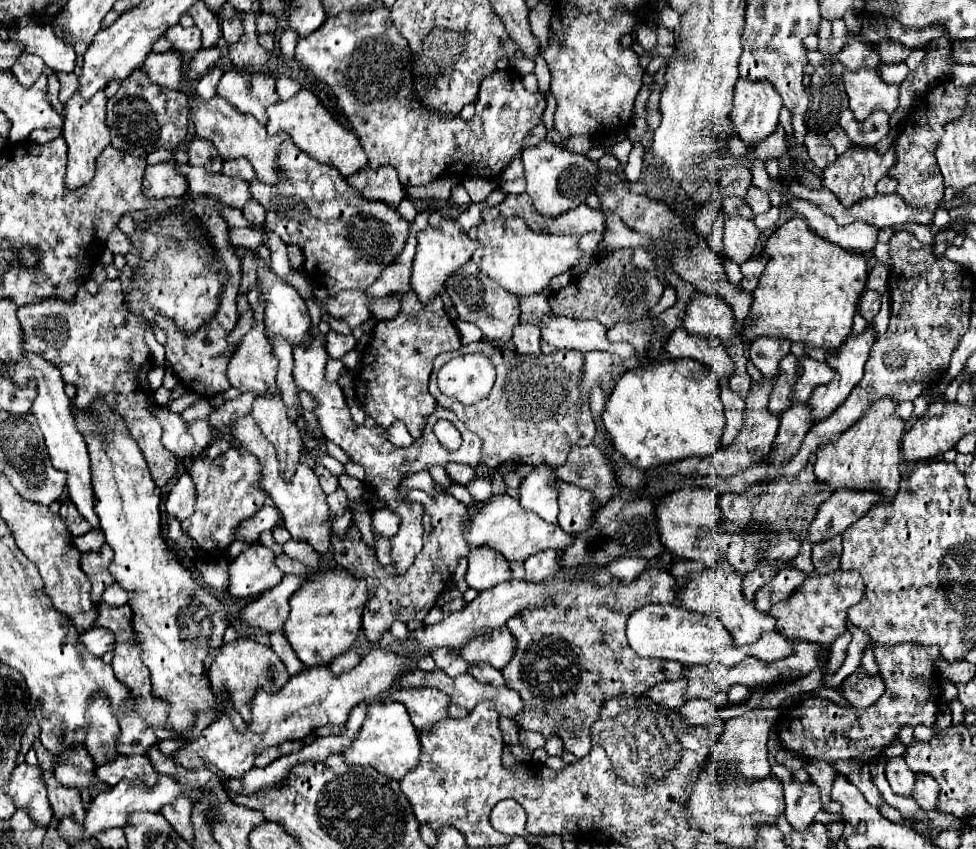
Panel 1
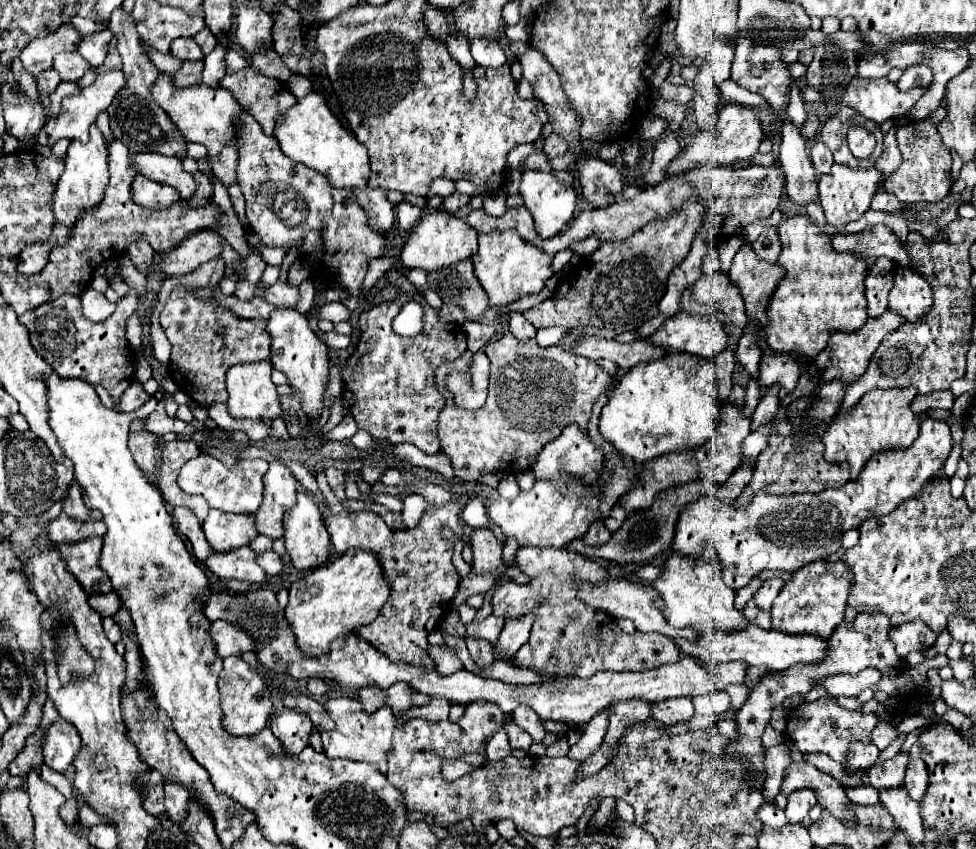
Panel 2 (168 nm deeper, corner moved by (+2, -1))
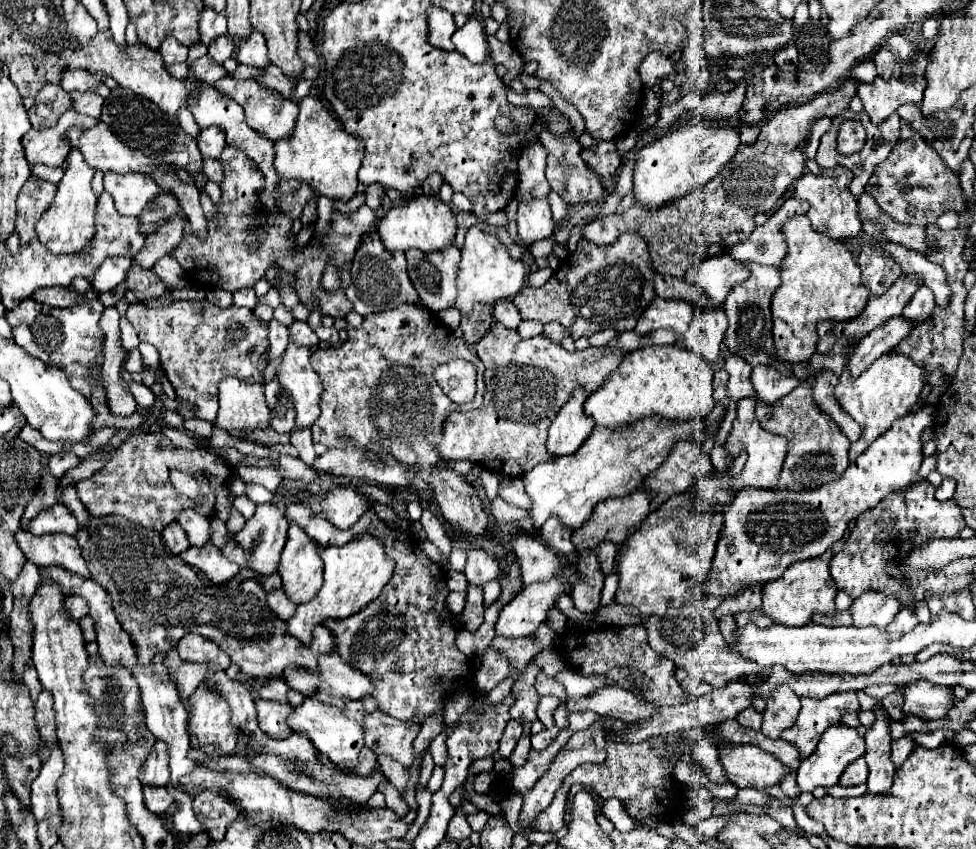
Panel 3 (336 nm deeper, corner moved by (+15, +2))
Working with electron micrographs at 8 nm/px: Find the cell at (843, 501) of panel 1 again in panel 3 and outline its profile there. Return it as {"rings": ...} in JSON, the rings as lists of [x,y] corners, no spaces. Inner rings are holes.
{"rings":[[[926,407],[898,419],[868,451],[850,463],[840,479],[816,491],[752,491],[752,487],[738,491],[730,505],[720,507],[724,527],[716,557],[708,579],[696,591],[722,599],[736,597],[744,587],[778,579],[794,561],[822,555],[842,539],[852,519],[876,507],[888,493],[904,491],[914,483],[922,463],[920,435],[926,425],[932,425],[932,411]]]}

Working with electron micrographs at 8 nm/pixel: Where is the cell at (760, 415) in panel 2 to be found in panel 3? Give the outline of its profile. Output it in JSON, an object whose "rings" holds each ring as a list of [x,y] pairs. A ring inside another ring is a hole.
{"rings":[[[740,399],[738,401],[738,415],[734,421],[734,427],[726,439],[726,453],[728,453],[728,465],[734,463],[734,459],[746,451],[746,463],[738,477],[732,477],[728,481],[728,493],[736,493],[744,487],[756,487],[756,489],[776,489],[778,487],[778,475],[784,463],[784,457],[788,453],[788,443],[784,437],[774,435],[770,431],[764,431],[756,419],[756,401],[754,399]]]}

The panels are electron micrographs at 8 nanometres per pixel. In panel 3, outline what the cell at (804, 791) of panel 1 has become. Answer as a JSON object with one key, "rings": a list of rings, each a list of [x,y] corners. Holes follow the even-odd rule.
{"rings":[[[832,725],[824,731],[816,751],[810,755],[810,757],[802,761],[802,765],[798,767],[798,787],[801,792],[812,792],[814,787],[832,787],[838,783],[844,767],[850,763],[850,761],[856,761],[858,757],[862,757],[866,753],[866,743],[864,743],[864,737],[858,735],[856,729],[848,727],[848,725]]]}

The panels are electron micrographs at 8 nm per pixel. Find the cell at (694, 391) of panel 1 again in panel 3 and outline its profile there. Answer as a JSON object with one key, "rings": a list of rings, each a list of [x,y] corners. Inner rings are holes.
{"rings":[[[662,345],[642,347],[626,353],[624,361],[612,371],[602,387],[592,391],[584,403],[584,413],[600,427],[620,429],[642,417],[668,417],[688,421],[692,417],[706,417],[714,409],[712,399],[712,369],[694,351]]]}

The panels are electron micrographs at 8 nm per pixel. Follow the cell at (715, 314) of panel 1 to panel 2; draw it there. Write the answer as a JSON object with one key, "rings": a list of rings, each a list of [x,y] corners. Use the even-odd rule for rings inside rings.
{"rings":[[[719,270],[717,274],[703,276],[691,290],[693,290],[693,300],[697,304],[715,306],[721,314],[731,318],[733,324],[729,326],[729,332],[735,340],[743,336],[743,326],[747,324],[749,318],[745,314],[743,298],[741,298],[737,286],[729,282],[727,272]]]}

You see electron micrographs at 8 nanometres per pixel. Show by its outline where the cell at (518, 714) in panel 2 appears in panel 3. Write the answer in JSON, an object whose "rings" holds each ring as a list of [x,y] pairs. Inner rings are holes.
{"rings":[[[530,661],[524,669],[524,673],[520,675],[520,679],[514,683],[512,687],[512,695],[516,697],[516,703],[512,705],[510,709],[510,715],[514,721],[522,723],[522,725],[528,725],[532,721],[536,721],[536,705],[538,705],[538,693],[534,689],[534,681],[536,681],[536,675],[540,673],[542,669]]]}

